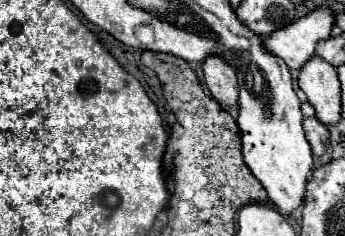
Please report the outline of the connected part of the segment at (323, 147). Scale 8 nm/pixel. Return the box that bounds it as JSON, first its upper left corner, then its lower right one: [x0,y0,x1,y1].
[303,116,329,156]

